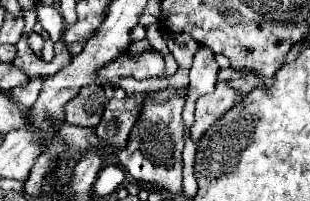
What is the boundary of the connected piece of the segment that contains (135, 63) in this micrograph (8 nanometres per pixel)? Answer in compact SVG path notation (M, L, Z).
M156 49L142 53L140 57L128 57L126 53L120 55L116 61L112 61L112 65L106 65L100 69L96 83L102 85L104 81L110 81L114 77L122 77L122 75L130 75L134 79L148 79L148 77L162 77L166 71L164 65L164 55Z

